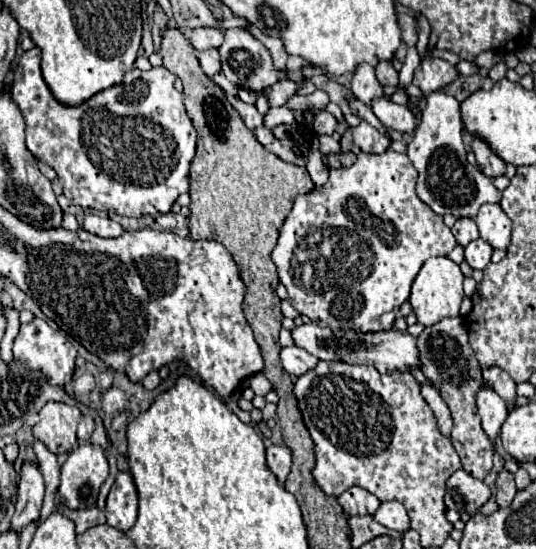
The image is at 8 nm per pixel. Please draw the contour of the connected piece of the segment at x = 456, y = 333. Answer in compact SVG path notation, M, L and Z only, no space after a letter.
M451 317L451 319L441 319L439 323L431 327L425 327L425 331L417 337L417 347L421 351L421 363L425 363L421 371L425 373L427 379L431 379L433 387L441 393L443 401L451 409L451 415L455 421L451 439L453 439L453 447L457 449L461 457L463 469L477 479L485 479L485 475L493 467L495 445L485 435L479 421L477 407L475 407L475 393L483 385L483 377L481 377L481 367L469 345L465 321L461 317Z

